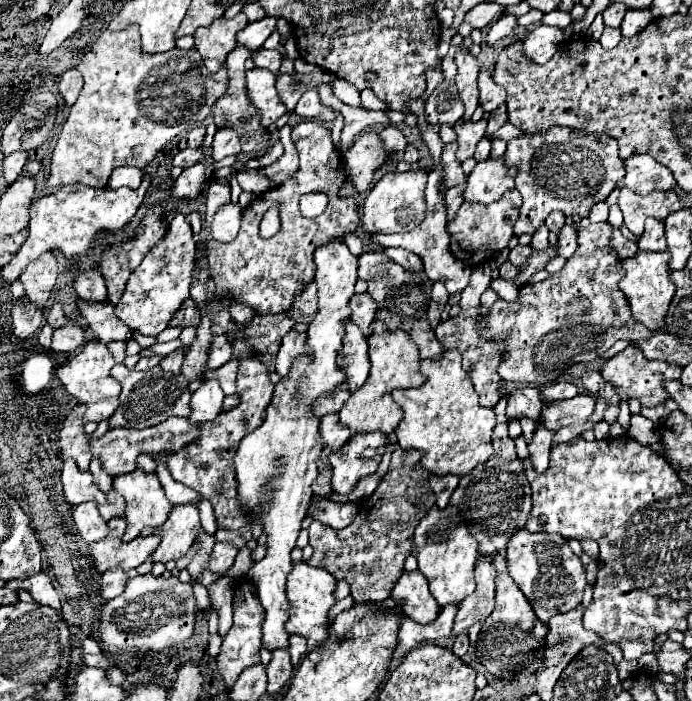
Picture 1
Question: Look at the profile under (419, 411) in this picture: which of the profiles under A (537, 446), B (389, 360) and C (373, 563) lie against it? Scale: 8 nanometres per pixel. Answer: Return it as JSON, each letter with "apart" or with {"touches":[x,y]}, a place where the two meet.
{"A":"apart","B":{"touches":[406,388]},"C":{"touches":[416,450]}}

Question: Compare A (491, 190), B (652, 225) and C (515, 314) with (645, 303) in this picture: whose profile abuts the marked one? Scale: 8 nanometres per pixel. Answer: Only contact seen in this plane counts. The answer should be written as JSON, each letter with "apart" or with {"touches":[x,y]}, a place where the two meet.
{"A":"apart","B":{"touches":[653,251]},"C":{"touches":[627,300]}}

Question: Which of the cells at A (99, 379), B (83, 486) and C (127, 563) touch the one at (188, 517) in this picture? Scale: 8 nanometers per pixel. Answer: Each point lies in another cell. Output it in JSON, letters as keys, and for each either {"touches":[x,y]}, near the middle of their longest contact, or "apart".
{"A":"apart","B":"apart","C":{"touches":[159,540]}}

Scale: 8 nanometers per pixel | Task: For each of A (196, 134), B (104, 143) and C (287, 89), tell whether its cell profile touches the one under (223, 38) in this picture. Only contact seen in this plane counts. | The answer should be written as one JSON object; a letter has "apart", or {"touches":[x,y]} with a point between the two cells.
{"A":"apart","B":{"touches":[203,62]},"C":"apart"}

